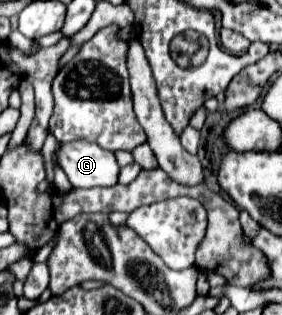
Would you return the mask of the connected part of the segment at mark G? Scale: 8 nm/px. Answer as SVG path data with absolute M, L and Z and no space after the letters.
M78 139L60 143L54 151L56 165L66 173L72 187L112 187L118 179L118 163L112 151L92 141Z

